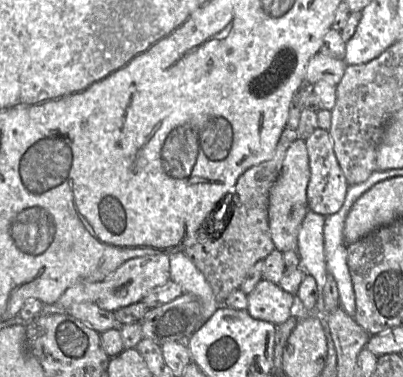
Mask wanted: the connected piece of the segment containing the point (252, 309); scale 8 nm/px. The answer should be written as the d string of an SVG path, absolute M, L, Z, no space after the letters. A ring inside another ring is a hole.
M261 279L247 295L248 313L255 319L279 325L295 314L300 306L297 295L283 290L279 284Z

